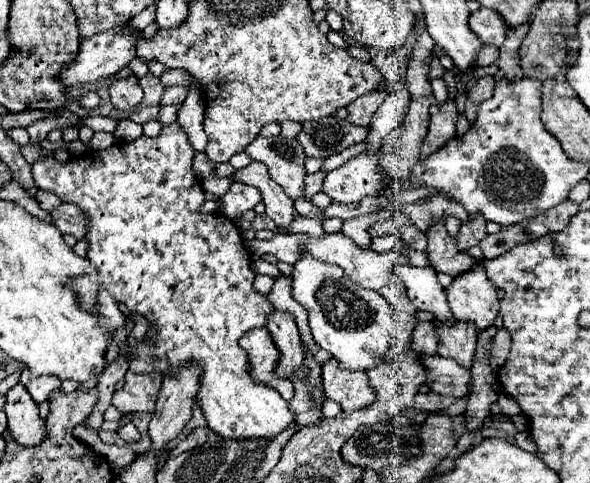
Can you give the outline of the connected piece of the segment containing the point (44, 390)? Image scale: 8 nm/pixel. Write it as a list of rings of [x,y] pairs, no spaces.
[[[28,369],[22,371],[20,383],[26,387],[26,391],[32,395],[32,399],[34,399],[36,403],[48,401],[48,399],[50,399],[50,393],[62,385],[62,383],[60,383],[56,377],[52,377],[52,375],[32,377],[32,375],[28,373]]]

